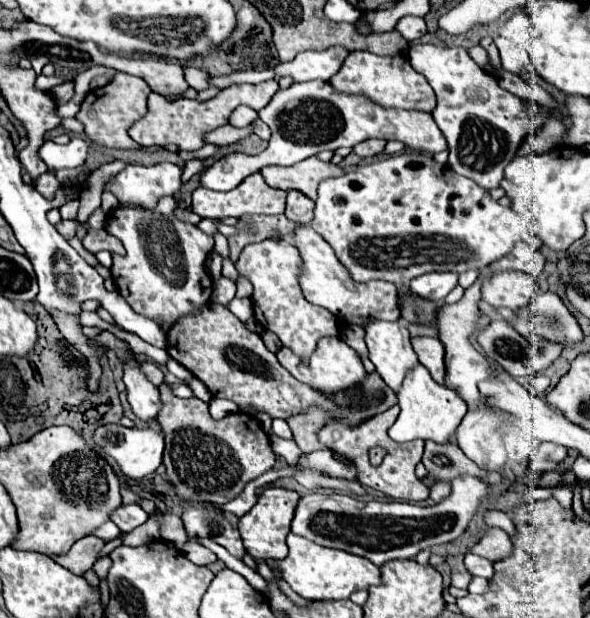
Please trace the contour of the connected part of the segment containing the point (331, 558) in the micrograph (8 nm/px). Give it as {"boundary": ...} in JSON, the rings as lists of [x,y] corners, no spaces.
{"boundary":[[[295,534],[287,536],[287,546],[289,546],[287,558],[285,560],[269,560],[269,564],[281,568],[283,580],[305,600],[341,600],[341,598],[349,598],[351,592],[355,592],[355,590],[367,590],[369,586],[379,584],[379,568],[375,564],[367,562],[365,558],[357,558],[355,554],[345,554],[343,550],[323,548],[323,546],[309,542],[307,538],[299,538]]]}

